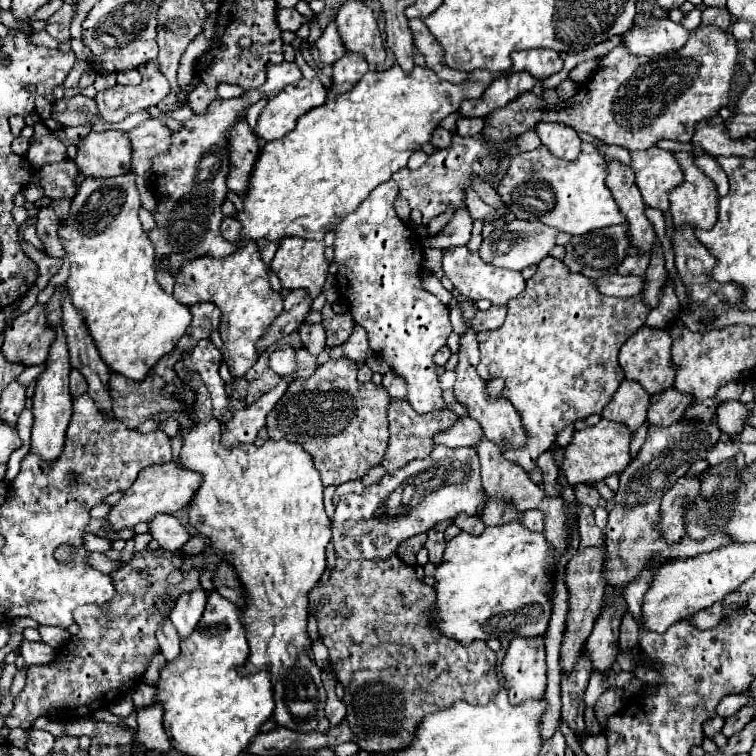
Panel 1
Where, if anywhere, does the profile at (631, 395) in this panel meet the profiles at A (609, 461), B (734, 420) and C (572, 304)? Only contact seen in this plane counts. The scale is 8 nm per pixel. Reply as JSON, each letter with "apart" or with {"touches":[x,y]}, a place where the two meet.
{"A":{"touches":[619,423]},"B":"apart","C":{"touches":[612,397]}}

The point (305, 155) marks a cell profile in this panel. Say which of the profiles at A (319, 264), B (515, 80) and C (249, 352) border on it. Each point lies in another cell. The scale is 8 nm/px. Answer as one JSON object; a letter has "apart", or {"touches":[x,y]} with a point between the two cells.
{"A":{"touches":[301,237]},"B":{"touches":[495,79]},"C":{"touches":[248,239]}}

